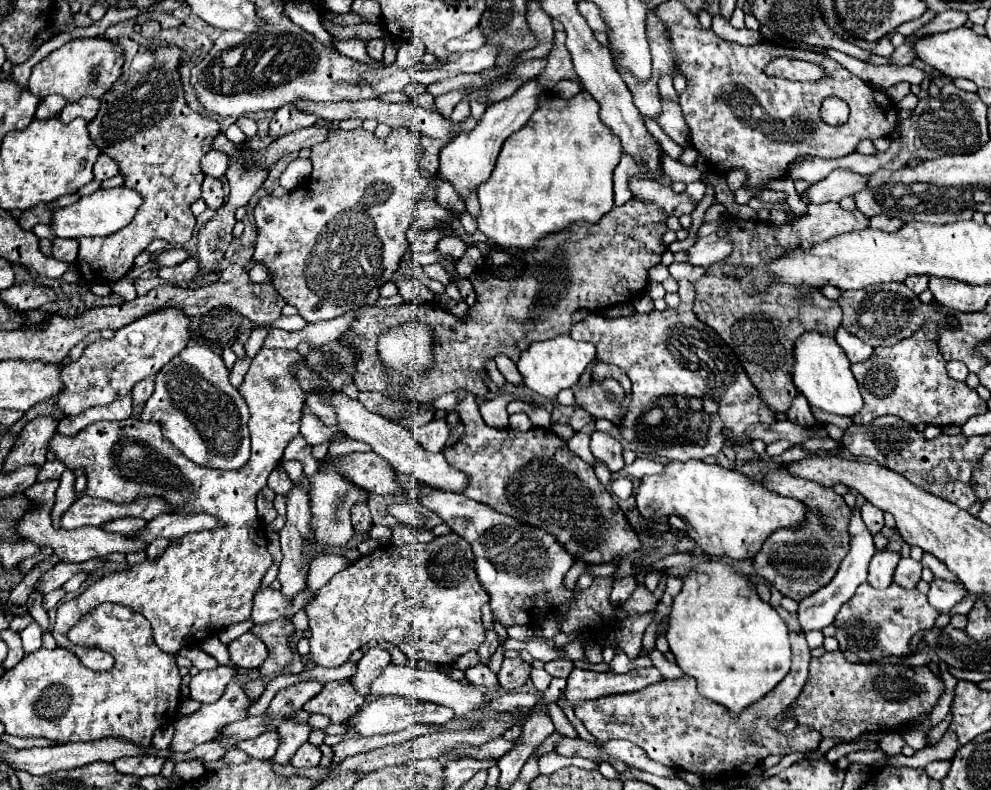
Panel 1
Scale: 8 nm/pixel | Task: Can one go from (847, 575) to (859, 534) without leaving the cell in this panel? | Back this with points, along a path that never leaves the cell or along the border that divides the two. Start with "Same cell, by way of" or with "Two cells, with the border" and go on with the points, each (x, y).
Same cell, by way of (860, 556)

